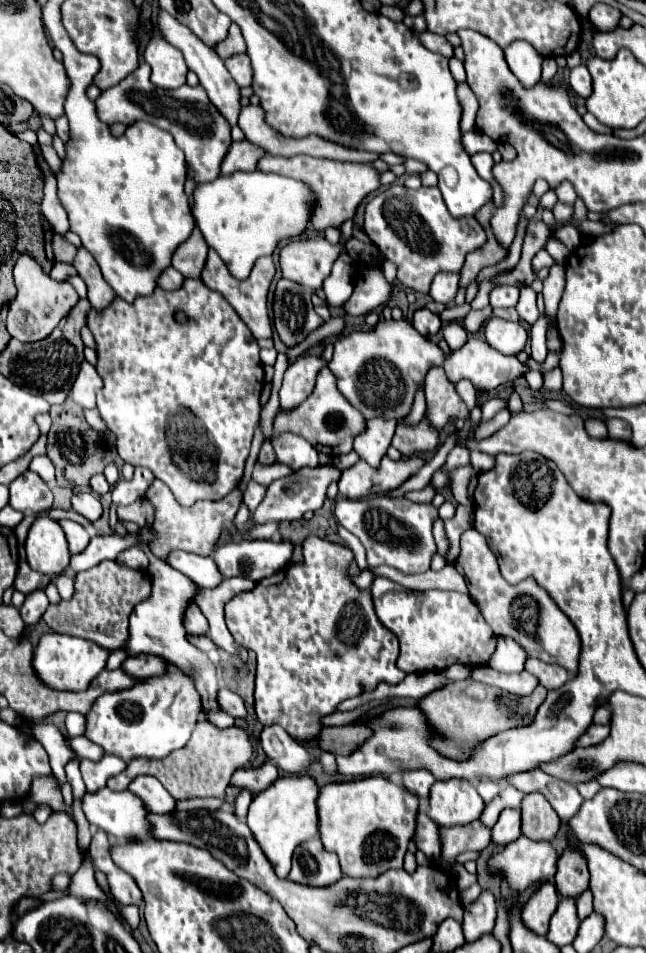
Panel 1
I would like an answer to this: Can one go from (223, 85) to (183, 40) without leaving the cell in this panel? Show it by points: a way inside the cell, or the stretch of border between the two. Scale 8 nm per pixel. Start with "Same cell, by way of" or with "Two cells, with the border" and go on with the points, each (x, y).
Same cell, by way of (194, 44)

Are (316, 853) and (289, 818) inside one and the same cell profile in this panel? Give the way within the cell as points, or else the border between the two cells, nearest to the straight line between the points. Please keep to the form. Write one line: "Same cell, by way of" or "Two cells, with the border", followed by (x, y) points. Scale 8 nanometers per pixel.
Two cells, with the border (288, 877), (291, 870), (291, 859), (296, 846), (318, 836)

